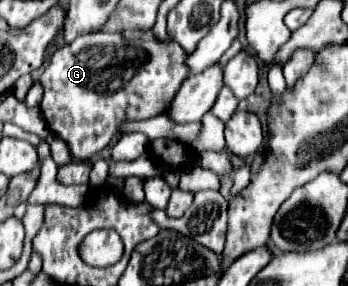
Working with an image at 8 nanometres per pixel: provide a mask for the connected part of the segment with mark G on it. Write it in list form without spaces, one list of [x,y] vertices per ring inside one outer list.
[[[100,31],[78,37],[74,43],[64,45],[52,53],[50,63],[40,75],[40,83],[44,89],[40,109],[48,129],[68,143],[74,161],[88,161],[98,151],[102,151],[110,143],[112,135],[118,133],[118,125],[122,121],[150,119],[166,113],[166,105],[174,101],[174,93],[178,93],[182,81],[190,75],[190,69],[186,69],[188,53],[176,41],[166,41],[154,37],[126,37],[122,33]]]

